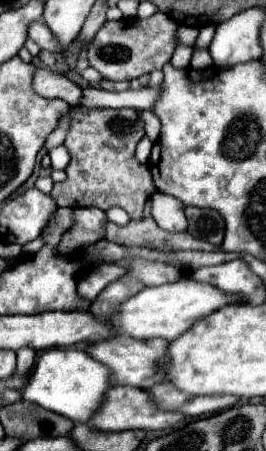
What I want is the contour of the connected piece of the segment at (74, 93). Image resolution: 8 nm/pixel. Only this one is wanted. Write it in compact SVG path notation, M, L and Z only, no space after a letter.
M37 68L35 70L31 88L39 96L61 98L71 106L75 106L79 102L79 98L81 98L81 88L75 82L71 82L63 74L57 74L57 72L51 72L51 70L47 72L47 68Z

